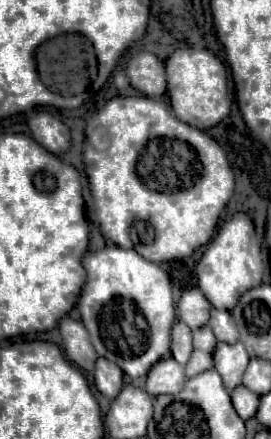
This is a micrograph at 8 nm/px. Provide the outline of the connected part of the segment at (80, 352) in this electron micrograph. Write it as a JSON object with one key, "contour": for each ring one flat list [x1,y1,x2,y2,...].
{"contour":[[65,316,59,322,59,332,61,332,61,338,63,338,63,348,65,348,67,358,75,366,93,372,97,354,95,354,91,342,89,342,89,334,87,334,83,322]]}

